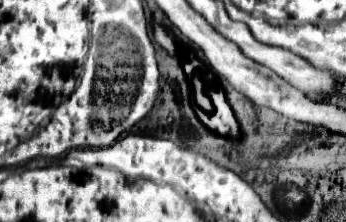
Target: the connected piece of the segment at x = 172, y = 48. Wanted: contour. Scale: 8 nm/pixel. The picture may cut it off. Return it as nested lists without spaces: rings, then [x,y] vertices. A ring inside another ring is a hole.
[[[154,26],[154,38],[170,56],[176,56],[176,40],[162,26]]]

